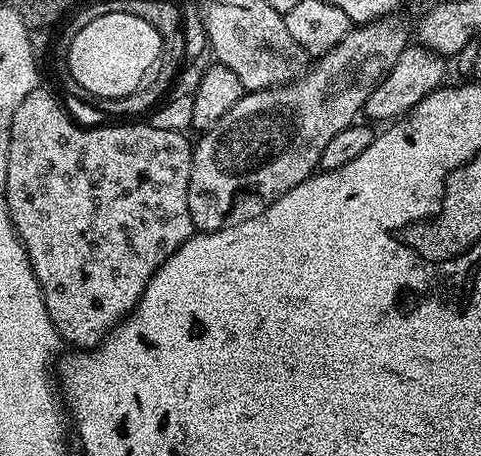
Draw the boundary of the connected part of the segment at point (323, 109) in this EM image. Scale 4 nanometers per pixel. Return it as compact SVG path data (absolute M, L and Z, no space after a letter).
M397 16L379 17L376 21L367 21L352 27L348 31L348 35L344 35L344 39L340 39L340 43L336 43L336 47L332 47L327 53L321 54L317 58L318 61L314 66L311 64L309 68L298 74L292 81L287 81L284 85L274 85L270 89L251 89L243 92L242 97L232 103L232 107L228 107L228 111L218 120L211 129L205 130L201 134L199 141L193 142L192 148L192 171L188 179L188 211L192 215L192 223L195 230L211 233L217 229L223 229L229 225L235 225L241 221L252 219L256 215L260 215L260 211L264 211L273 201L280 199L280 195L284 195L288 191L292 191L292 187L296 187L300 183L304 183L304 179L308 179L320 166L320 154L324 151L324 146L336 136L339 131L344 131L344 127L355 124L359 120L360 114L365 110L368 95L372 95L375 87L382 82L384 75L396 63L396 59L400 59L400 55L406 50L408 38L406 38L406 29L397 21Z

